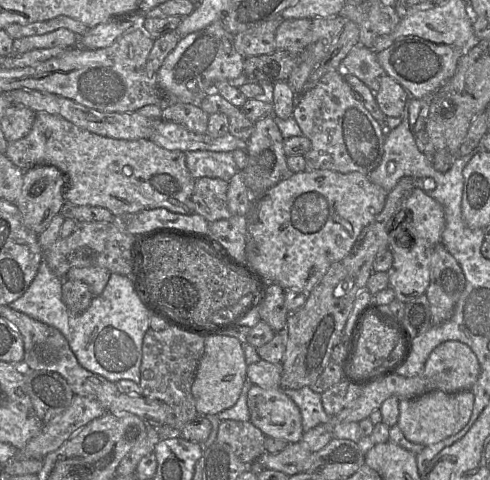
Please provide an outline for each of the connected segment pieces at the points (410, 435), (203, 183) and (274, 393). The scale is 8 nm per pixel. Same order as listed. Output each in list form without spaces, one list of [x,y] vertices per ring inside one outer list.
[[[471,390],[455,393],[432,391],[417,398],[403,399],[399,402],[398,426],[410,442],[432,445],[461,431],[469,422],[473,405],[474,394]]]
[[[219,178],[197,179],[192,194],[194,212],[209,223],[229,219],[232,214],[227,206],[228,185],[229,182]]]
[[[252,385],[247,393],[250,421],[265,436],[280,438],[289,443],[300,442],[304,434],[298,406],[284,390]]]

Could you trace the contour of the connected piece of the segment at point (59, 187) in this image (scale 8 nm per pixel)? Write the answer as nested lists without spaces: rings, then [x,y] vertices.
[[[37,165],[24,170],[16,205],[29,230],[39,235],[60,213],[66,187],[66,176],[53,165]]]

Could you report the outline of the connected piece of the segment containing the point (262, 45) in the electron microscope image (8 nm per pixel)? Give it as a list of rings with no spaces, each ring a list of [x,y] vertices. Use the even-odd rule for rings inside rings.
[[[276,17],[256,29],[236,34],[236,51],[244,58],[273,54],[277,50],[275,34],[282,21],[281,17]]]

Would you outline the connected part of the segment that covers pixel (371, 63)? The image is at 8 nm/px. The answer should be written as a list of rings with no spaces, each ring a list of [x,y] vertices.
[[[357,45],[351,49],[342,60],[340,68],[345,73],[354,75],[366,85],[373,79],[386,74],[379,64],[376,54],[362,45]]]

